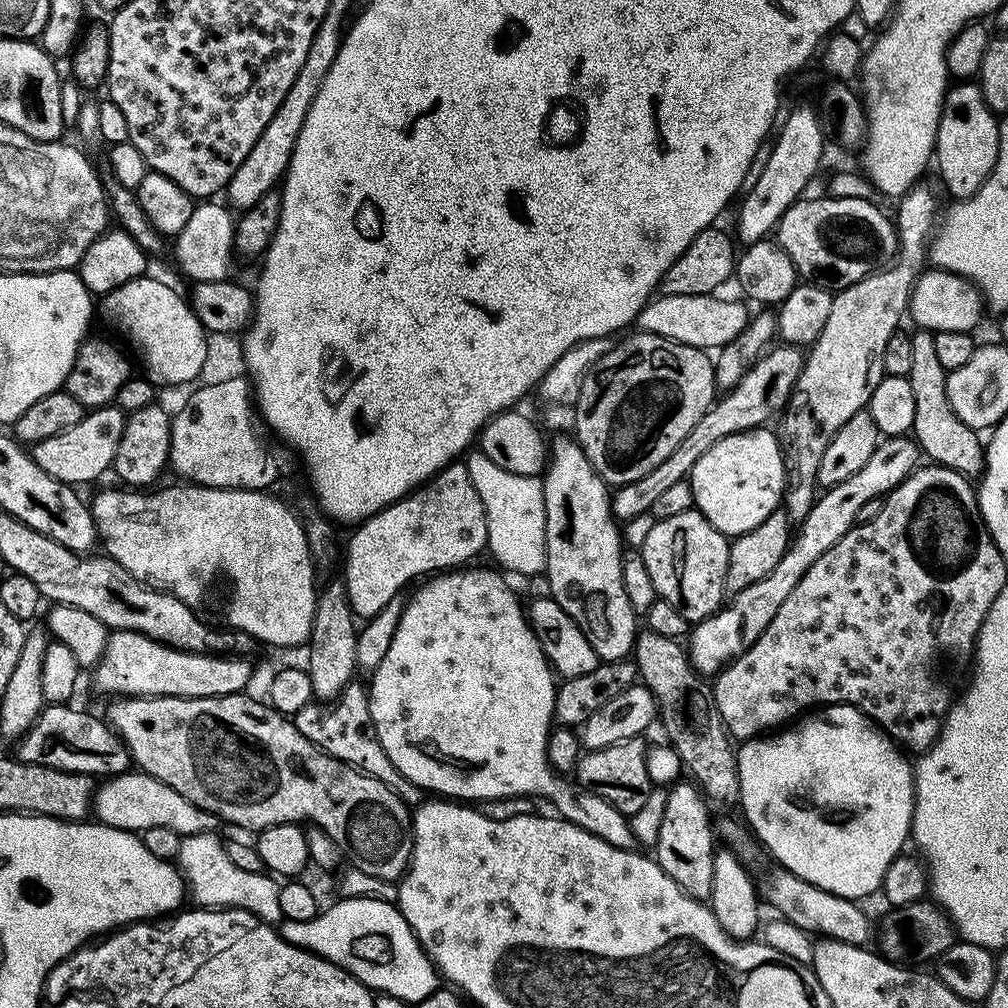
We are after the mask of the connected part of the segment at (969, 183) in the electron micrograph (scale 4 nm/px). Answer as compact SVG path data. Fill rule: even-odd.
M953 83L944 98L944 113L938 122L934 153L934 168L940 171L940 180L953 201L969 200L984 185L996 165L999 145L998 118L986 106L979 83Z

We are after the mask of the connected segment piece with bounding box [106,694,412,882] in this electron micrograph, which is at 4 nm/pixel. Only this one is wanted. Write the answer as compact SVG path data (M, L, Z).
M237 694L234 696L203 696L202 698L190 698L189 696L129 696L127 698L117 699L108 708L106 719L112 725L114 731L124 740L124 745L128 747L131 759L139 771L145 772L147 776L153 776L162 781L166 786L178 790L182 798L190 798L194 806L206 810L216 816L217 821L228 824L237 824L240 828L256 828L263 830L270 826L279 824L294 824L304 822L308 819L309 825L323 830L334 838L334 842L340 848L345 857L352 859L351 867L357 872L364 872L365 875L372 877L379 882L385 880L399 881L407 872L409 864L412 862L412 812L409 805L404 803L394 790L388 788L378 778L368 776L366 773L336 760L319 748L314 742L304 737L295 728L293 721L287 715L284 715L272 705L263 700L255 700L249 694Z

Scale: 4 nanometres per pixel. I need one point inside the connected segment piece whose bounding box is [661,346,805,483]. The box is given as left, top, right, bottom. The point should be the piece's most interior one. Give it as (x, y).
(766, 388)

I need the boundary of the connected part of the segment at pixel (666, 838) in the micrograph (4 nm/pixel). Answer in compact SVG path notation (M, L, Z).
M677 782L667 789L662 824L654 845L654 859L667 876L674 878L674 882L687 896L704 902L710 894L710 882L714 878L718 840L714 835L714 820L712 824L712 816L708 813L710 804L705 793L695 783L684 783Z

